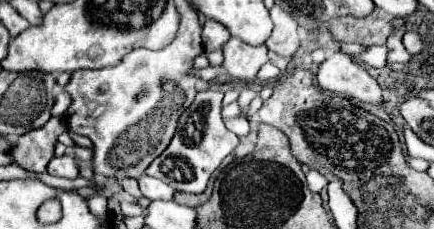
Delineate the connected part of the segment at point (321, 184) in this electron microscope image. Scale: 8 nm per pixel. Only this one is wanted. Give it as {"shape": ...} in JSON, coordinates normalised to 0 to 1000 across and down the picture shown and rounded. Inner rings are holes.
{"shape":[[[714,742],[705,760],[705,790],[717,834],[735,843],[756,808],[756,790],[730,742]]]}

